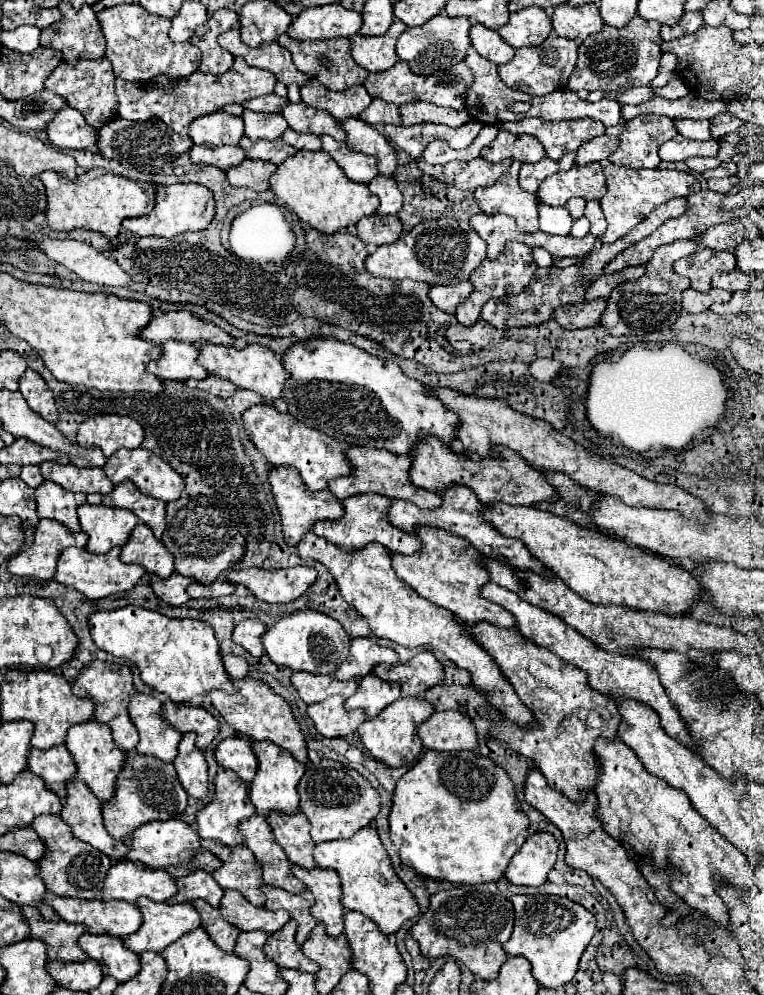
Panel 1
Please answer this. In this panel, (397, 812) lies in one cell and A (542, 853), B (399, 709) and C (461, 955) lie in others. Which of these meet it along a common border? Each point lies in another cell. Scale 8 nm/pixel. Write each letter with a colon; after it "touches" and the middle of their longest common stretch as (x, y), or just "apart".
A: touches (515, 854)
B: touches (416, 760)
C: touches (459, 883)

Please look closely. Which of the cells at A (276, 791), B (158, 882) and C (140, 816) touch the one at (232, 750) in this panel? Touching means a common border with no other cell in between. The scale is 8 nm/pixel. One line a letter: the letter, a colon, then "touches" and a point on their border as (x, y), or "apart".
A: touches (256, 761)
B: apart
C: apart

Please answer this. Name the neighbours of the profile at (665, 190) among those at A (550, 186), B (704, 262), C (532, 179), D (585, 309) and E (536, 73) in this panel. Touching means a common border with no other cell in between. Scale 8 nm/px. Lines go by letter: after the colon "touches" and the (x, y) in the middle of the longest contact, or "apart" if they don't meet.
A: touches (606, 184)
B: apart
C: apart
D: apart
E: apart

